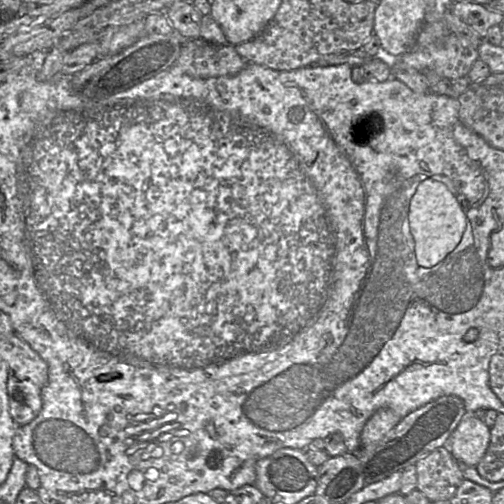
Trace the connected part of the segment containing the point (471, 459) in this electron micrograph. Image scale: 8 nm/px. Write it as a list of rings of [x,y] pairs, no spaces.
[[[467,412],[443,446],[461,465],[476,467],[484,457],[490,439],[490,428],[474,412]]]

